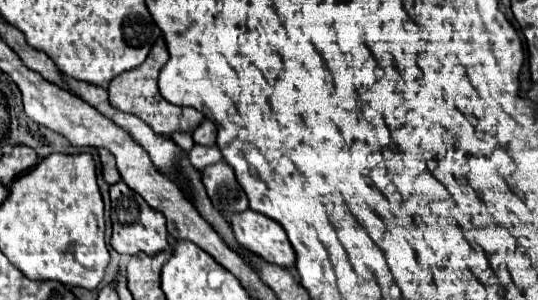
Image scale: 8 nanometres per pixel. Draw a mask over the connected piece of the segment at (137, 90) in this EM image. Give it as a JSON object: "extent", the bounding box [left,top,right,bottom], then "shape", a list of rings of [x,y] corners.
{"extent":[109,37,205,135],"shape":[[[159,37],[145,61],[145,65],[139,65],[137,69],[131,69],[129,73],[121,73],[121,77],[115,77],[111,83],[109,83],[109,101],[115,109],[119,111],[125,111],[125,113],[133,113],[137,115],[139,119],[143,119],[155,133],[161,133],[161,135],[173,135],[175,131],[193,131],[203,119],[205,115],[199,113],[197,109],[191,109],[191,107],[185,107],[185,123],[181,123],[181,117],[183,117],[183,107],[177,107],[177,105],[171,105],[169,101],[165,101],[157,89],[157,75],[161,71],[161,67],[167,63],[169,59],[169,51],[167,51],[167,45],[163,41],[163,37]]]}

